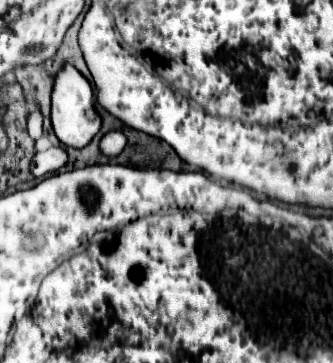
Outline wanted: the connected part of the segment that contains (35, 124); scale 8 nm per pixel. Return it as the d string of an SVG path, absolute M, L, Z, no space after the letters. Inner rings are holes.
M34 104L34 110L28 116L28 134L34 140L38 140L42 136L42 112L40 112L38 104Z

